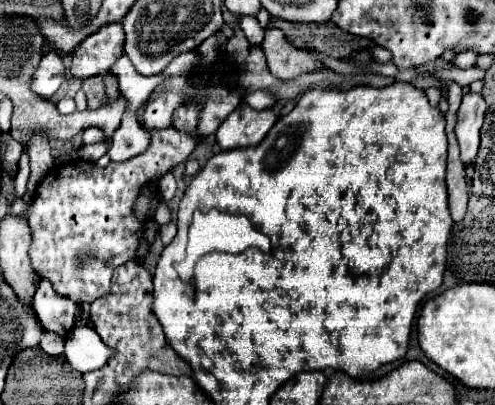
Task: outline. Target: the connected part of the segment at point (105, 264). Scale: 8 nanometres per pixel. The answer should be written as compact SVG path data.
M167 127L151 133L147 151L123 163L111 161L103 169L97 163L71 159L55 165L39 183L27 213L33 239L29 249L33 271L47 279L57 295L73 303L93 303L107 295L113 269L127 261L139 261L139 243L155 241L157 235L153 221L147 223L133 217L139 191L183 163L195 145L195 139Z

